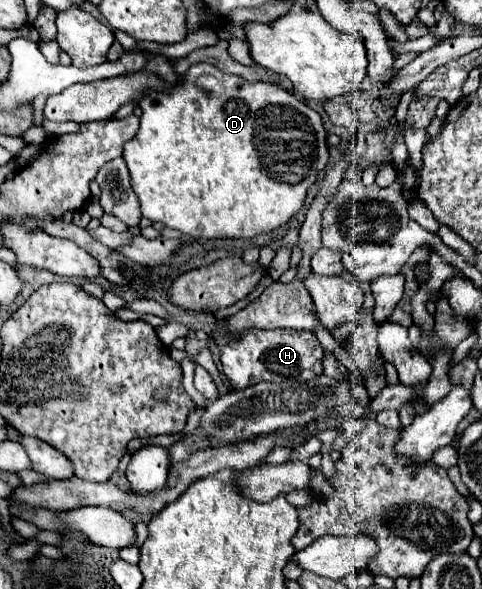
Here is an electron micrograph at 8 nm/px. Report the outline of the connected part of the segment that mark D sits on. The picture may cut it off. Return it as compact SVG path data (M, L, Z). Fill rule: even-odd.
M209 63L193 65L171 91L147 93L139 101L139 107L143 111L141 127L139 127L137 135L131 141L127 141L127 145L123 145L123 159L129 167L131 187L133 187L135 195L139 197L141 213L143 213L143 217L147 217L151 221L161 221L169 229L177 229L193 239L251 239L251 237L269 233L269 231L285 225L303 207L309 185L315 183L317 173L321 169L325 169L325 165L329 161L329 151L327 151L327 143L325 143L327 131L323 129L319 113L313 111L305 101L297 99L293 93L289 93L277 85L261 83L261 81L245 81L243 77L223 73L221 69L217 69Z

